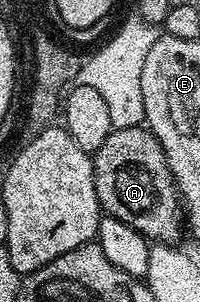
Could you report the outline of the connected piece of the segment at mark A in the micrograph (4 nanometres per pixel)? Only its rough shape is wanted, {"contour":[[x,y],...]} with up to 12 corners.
{"contour":[[145,126],[92,158],[98,205],[148,241],[179,242],[182,201]]}

